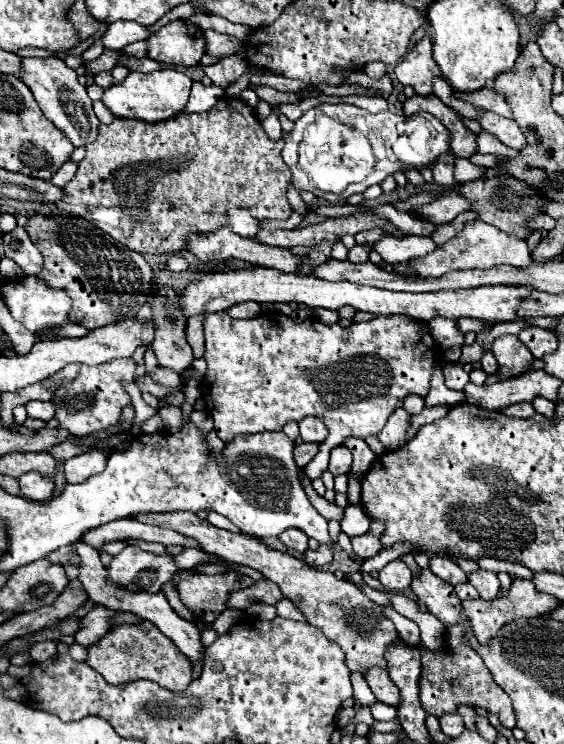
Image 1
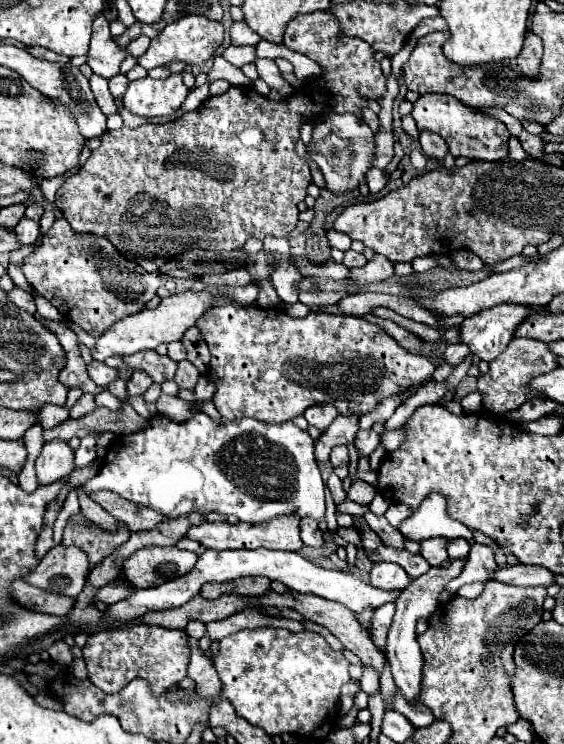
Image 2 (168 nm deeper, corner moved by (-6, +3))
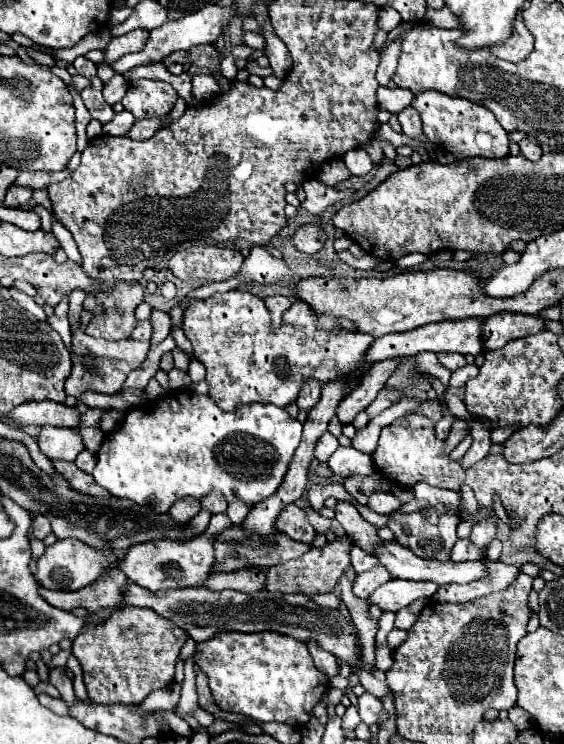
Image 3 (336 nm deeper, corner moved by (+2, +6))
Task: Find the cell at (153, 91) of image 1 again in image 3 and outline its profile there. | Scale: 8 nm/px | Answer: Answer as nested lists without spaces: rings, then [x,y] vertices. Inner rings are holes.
[[[136,80],[130,84],[122,104],[128,112],[140,118],[162,118],[170,114],[178,100],[176,90],[168,82],[156,80]]]

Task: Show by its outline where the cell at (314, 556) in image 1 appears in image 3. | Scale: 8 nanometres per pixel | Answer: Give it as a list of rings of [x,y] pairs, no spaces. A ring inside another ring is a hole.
[[[375,492],[370,497],[368,507],[372,511],[383,515],[398,510],[401,507],[402,502],[396,496],[391,495],[394,494],[387,492]]]

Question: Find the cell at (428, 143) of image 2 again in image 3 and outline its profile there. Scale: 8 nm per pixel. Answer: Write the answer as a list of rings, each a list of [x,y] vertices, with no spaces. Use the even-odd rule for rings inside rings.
[[[412,106],[404,108],[402,112],[398,112],[398,122],[402,126],[402,131],[411,138],[423,139],[424,137],[420,119],[420,114]]]

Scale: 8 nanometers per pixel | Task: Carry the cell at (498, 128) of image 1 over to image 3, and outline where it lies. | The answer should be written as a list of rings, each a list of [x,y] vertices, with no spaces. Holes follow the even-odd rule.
[[[522,140],[518,146],[520,146],[520,152],[522,152],[528,160],[532,160],[532,162],[540,160],[540,156],[542,156],[542,148],[540,148],[538,144],[534,144],[534,142],[530,142],[530,140]]]

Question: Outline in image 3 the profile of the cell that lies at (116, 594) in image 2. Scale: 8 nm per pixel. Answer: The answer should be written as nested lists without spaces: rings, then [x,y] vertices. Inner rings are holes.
[[[130,584],[124,596],[124,602],[130,606],[148,606],[158,612],[162,618],[172,620],[176,626],[188,632],[188,636],[196,642],[210,640],[218,632],[236,630],[236,632],[260,632],[272,630],[278,634],[292,636],[300,642],[316,642],[322,650],[332,652],[340,662],[348,664],[352,672],[358,674],[360,684],[366,692],[382,698],[390,688],[386,684],[386,676],[376,666],[366,666],[362,662],[362,652],[358,646],[358,636],[352,624],[340,614],[340,610],[318,606],[304,594],[272,594],[268,590],[260,590],[254,594],[234,592],[234,590],[206,590],[200,588],[180,588],[180,590],[158,590],[150,592],[138,584]]]

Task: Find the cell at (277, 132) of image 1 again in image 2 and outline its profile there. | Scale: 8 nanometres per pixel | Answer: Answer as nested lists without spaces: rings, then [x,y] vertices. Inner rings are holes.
[[[256,59],[254,63],[256,63],[256,67],[258,67],[260,79],[266,81],[270,89],[278,91],[278,95],[280,95],[282,99],[288,99],[288,97],[292,95],[292,91],[294,91],[292,85],[282,77],[280,69],[276,67],[276,63],[274,63],[272,59]]]

